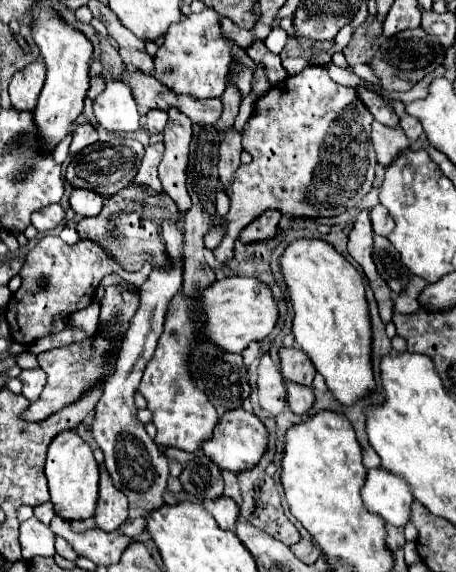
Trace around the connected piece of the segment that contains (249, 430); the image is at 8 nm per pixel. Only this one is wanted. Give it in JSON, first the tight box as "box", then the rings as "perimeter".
{"box":[201,408,267,472],"perimeter":[[[235,408],[235,410],[227,410],[215,430],[213,430],[213,436],[203,440],[201,444],[201,450],[205,456],[209,456],[219,468],[223,470],[229,470],[229,472],[243,472],[245,468],[253,468],[253,464],[257,464],[257,460],[263,456],[267,448],[267,430],[265,426],[261,424],[261,420],[251,414],[251,412],[245,412],[243,408]]]}

